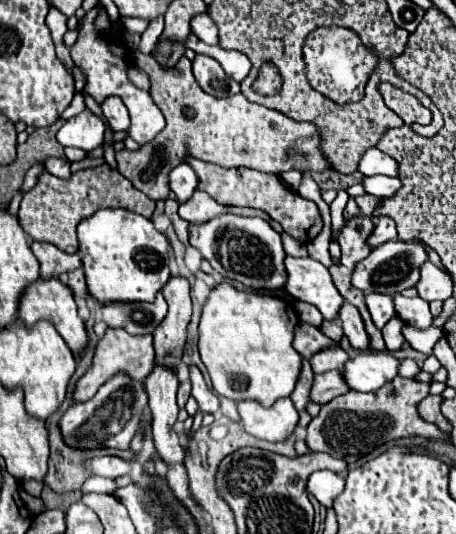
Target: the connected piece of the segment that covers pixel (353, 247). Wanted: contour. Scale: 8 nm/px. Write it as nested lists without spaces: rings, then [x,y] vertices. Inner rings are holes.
[[[355,218],[345,224],[341,234],[333,234],[333,238],[341,244],[341,264],[353,270],[357,262],[361,262],[369,252],[371,246],[367,244],[369,234],[373,234],[373,220],[371,218]]]

